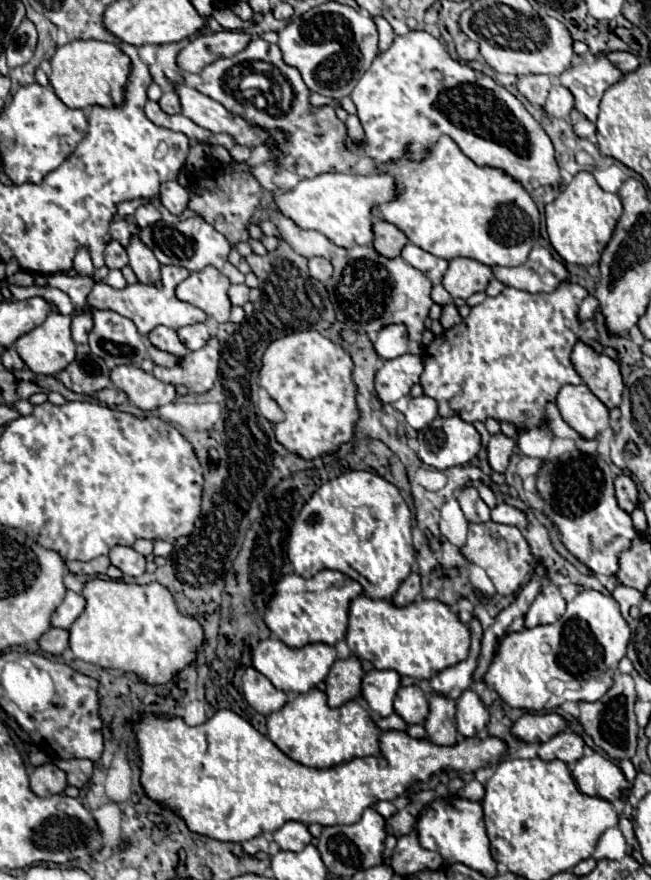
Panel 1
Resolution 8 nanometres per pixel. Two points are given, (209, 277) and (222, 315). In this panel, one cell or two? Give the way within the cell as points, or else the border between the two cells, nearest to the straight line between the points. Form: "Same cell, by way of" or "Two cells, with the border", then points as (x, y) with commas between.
Same cell, by way of (219, 296)

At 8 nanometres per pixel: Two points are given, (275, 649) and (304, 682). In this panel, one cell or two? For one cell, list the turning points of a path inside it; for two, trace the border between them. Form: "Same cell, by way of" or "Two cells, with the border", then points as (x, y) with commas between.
Same cell, by way of (302, 682)

